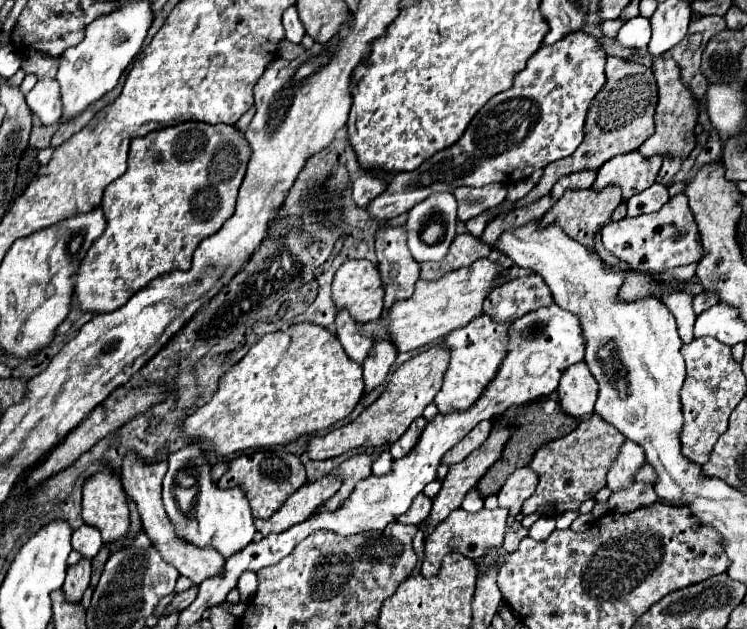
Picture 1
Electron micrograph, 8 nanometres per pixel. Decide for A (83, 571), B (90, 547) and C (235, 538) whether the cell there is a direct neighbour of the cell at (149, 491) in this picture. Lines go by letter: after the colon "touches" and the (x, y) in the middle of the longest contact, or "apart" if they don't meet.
A: apart
B: apart
C: touches (172, 523)

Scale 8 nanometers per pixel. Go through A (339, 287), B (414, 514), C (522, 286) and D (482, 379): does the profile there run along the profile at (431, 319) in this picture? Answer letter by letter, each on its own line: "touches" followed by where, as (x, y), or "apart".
A: touches (370, 320)
B: apart
C: touches (484, 299)
D: touches (459, 327)

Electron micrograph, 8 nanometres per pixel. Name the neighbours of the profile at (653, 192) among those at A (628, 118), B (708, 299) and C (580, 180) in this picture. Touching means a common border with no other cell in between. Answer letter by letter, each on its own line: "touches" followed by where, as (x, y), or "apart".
A: apart
B: apart
C: apart

